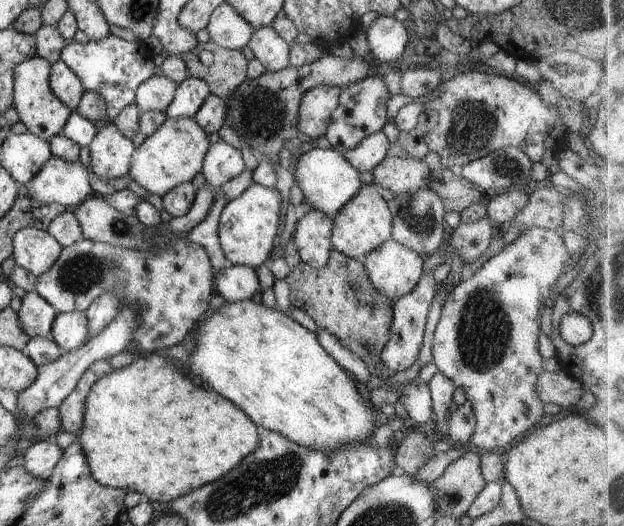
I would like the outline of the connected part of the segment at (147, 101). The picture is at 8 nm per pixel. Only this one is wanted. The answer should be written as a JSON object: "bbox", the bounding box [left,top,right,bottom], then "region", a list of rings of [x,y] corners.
{"bbox":[135,75,178,112],"region":[[[164,75],[150,77],[138,87],[135,95],[135,105],[140,112],[162,111],[168,109],[178,89],[178,83],[174,83]]]}

